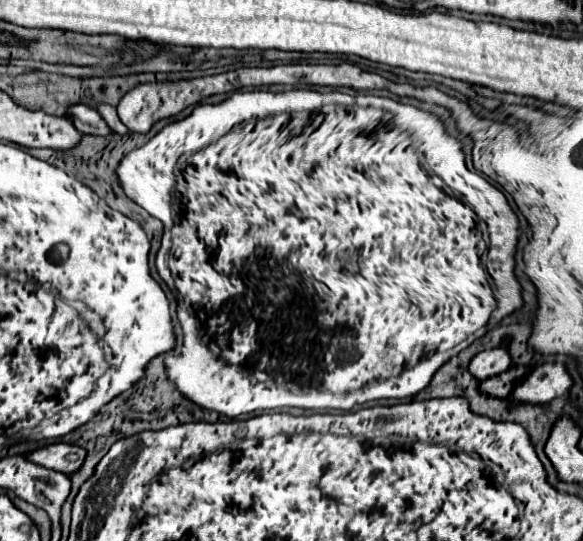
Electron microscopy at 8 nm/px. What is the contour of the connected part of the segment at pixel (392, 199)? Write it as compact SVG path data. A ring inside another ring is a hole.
M292 89L292 91L282 91L282 93L272 93L272 91L236 91L236 93L234 93L234 95L230 95L230 97L228 97L228 99L226 99L226 101L222 101L222 103L216 103L216 105L198 105L198 107L194 107L194 111L192 111L192 113L190 113L190 115L188 115L188 117L184 117L184 119L180 119L180 121L170 121L170 123L168 123L168 125L164 125L164 129L160 129L160 131L158 131L158 133L156 133L156 135L154 135L154 137L150 137L150 139L148 139L148 141L146 141L146 143L144 143L144 145L142 145L142 147L138 147L138 149L132 149L132 151L128 151L128 153L126 153L126 155L124 155L124 157L122 157L122 159L120 159L120 163L118 163L118 167L116 167L116 171L114 171L114 173L116 173L116 179L118 179L118 185L120 185L120 189L122 189L122 191L124 191L124 195L126 195L126 197L130 197L130 199L132 199L132 201L134 201L134 203L136 203L136 205L140 205L140 207L142 207L142 209L144 209L144 211L148 211L148 213L150 213L150 215L152 215L152 217L156 217L156 219L160 219L160 221L162 221L162 225L164 225L164 232L163 232L163 236L162 236L162 240L161 240L161 246L160 246L160 249L158 249L158 252L157 252L157 253L156 253L156 261L155 261L155 264L156 264L156 268L157 268L157 271L158 271L158 273L159 273L159 275L160 275L160 277L161 277L161 278L162 278L162 279L163 279L163 281L164 281L164 282L165 282L165 283L166 283L166 284L167 284L167 285L168 285L168 287L170 287L170 288L175 288L175 284L174 284L174 283L176 283L176 289L178 289L178 293L180 293L180 297L182 297L182 299L184 299L184 305L186 305L186 309L188 309L188 313L190 313L190 315L194 315L194 319L192 319L192 317L190 317L190 315L188 315L188 313L186 313L186 309L182 309L182 305L180 305L180 309L178 309L178 319L180 319L180 320L179 320L179 322L180 322L180 325L181 325L181 327L182 327L182 328L183 328L183 332L184 332L184 341L183 341L183 345L182 345L182 353L180 353L180 359L166 359L166 361L164 361L164 367L166 367L166 377L168 377L168 379L170 379L170 381L172 381L172 383L174 383L174 387L178 387L178 391L182 391L182 395L186 395L186 397L188 397L188 399L190 399L190 401L194 401L194 403L196 403L196 405L200 405L200 407L202 407L202 409L210 409L210 411L216 411L216 413L220 413L220 415L226 415L226 417L232 417L232 419L234 419L234 417L238 417L238 415L244 415L244 413L252 413L252 411L266 411L266 409L278 409L278 407L300 407L300 409L314 409L314 411L320 411L320 409L340 409L340 411L350 411L350 409L352 409L352 407L356 407L356 405L362 405L362 403L368 403L368 401L374 401L374 399L404 399L404 397L412 397L412 395L416 395L416 393L420 393L420 391L422 391L422 389L424 389L424 387L426 387L426 383L430 383L430 379L432 379L432 377L434 377L434 371L438 371L438 367L442 367L442 363L446 363L446 359L452 359L452 357L454 357L454 355L458 355L458 351L462 351L462 349L458 349L458 345L460 345L460 343L464 343L464 341L470 341L470 339L472 339L472 341L474 341L474 337L480 337L480 335L484 335L484 333L486 333L486 331L488 331L488 321L490 321L490 317L492 317L492 311L494 311L494 303L496 303L496 299L494 299L494 295L492 295L492 289L490 289L490 281L488 281L488 273L486 273L486 269L484 269L484 265L482 265L482 261L480 261L480 257L482 257L482 253L484 253L484 251L486 251L486 243L484 243L484 239L482 239L482 235L478 235L478 229L476 229L476 223L474 223L474 217L476 217L476 215L478 215L478 217L480 217L480 219L482 219L482 221L484 221L484 223L486 223L486 227L488 227L488 231L490 231L490 233L504 233L504 243L506 243L506 247L508 247L508 245L510 245L510 243L516 243L516 241L518 241L518 235L520 235L520 229L518 229L518 217L516 217L516 215L514 215L514 211L512 211L512 207L510 207L510 205L508 205L508 201L506 201L506 197L504 197L504 193L502 193L502 191L500 191L500 189L496 189L496 187L494 187L494 185L490 185L490 183L488 183L488 181L486 181L486 179L484 179L484 177L482 177L482 175L474 175L474 173L470 173L470 171L468 171L468 169L466 169L466 163L464 163L464 153L462 153L462 145L460 145L460 141L458 141L458 139L454 139L454 137L450 137L450 135L448 135L448 133L446 133L446 129L444 129L444 125L442 125L442 121L440 121L440 119L438 119L438 117L434 117L434 113L428 113L428 111L424 111L424 109L418 109L418 107L414 107L414 105L408 105L408 103L400 103L400 101L396 101L396 100L394 100L394 99L391 99L391 98L390 98L390 97L376 97L376 95L358 95L358 97L350 97L350 95L348 95L348 94L345 94L345 93L341 93L341 92L340 92L340 91L337 91L337 90L334 90L334 91L331 91L331 92L326 92L326 93L322 93L322 91L314 91L314 89ZM182 153L186 153L186 155L184 155L184 159L188 159L188 165L186 165L186 169L184 169L184 171L182 171L182 175L180 175L180 179L182 179L182 183L176 183L176 175L174 175L174 165L176 165L176 159L178 159L178 157L180 157L180 155L182 155ZM174 183L176 183L176 189L178 189L178 191L180 191L180 199L178 199L178 205L180 205L180 213L178 213L178 219L176 219L176 223L174 223L174 213L172 213L172 189L174 189ZM454 191L456 191L456 193L458 193L458 195L460 195L460 199L464 199L464 201L466 201L466 203L470 203L470 205L472 205L472 209L474 209L474 211L472 211L472 209L470 209L470 207L468 207L468 205L464 205L464 203L462 203L462 201L460 201L460 199L458 199L458 197L456 197L456 195L454 195ZM169 251L172 251L172 257L174 257L174 261L172 261L172 269L170 269L170 268L169 268L169 266L168 266L168 259L169 259L169 255L170 255L170 252L169 252ZM264 257L266 257L266 259L274 259L274 263L276 263L276 265L268 265L268 261L264 261ZM236 291L238 291L238 293L242 293L242 299L238 299L238 303L234 303L234 301L232 301L232 299L234 299L234 297L232 297L232 293L236 293ZM282 347L288 347L288 349L290 349L290 351L286 351L286 353L288 353L288 355L286 355L286 353L284 353L284 351L282 351Z

